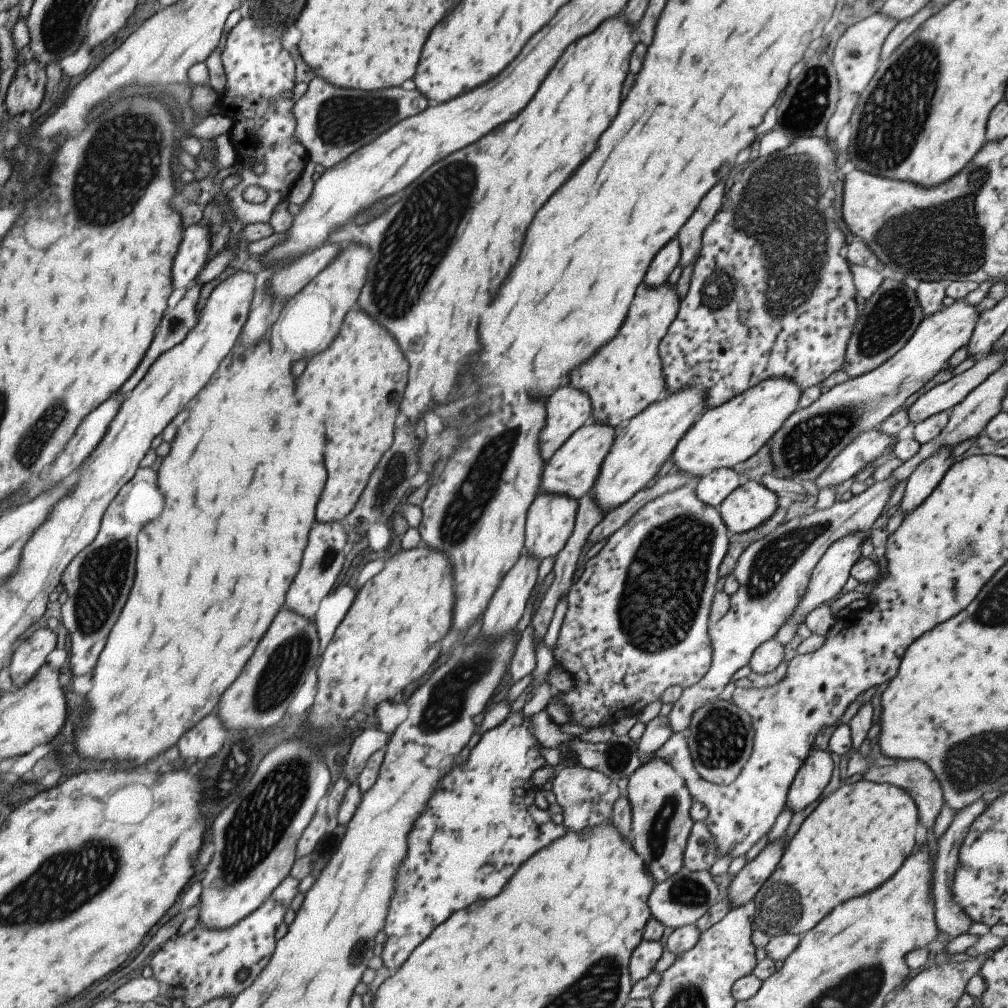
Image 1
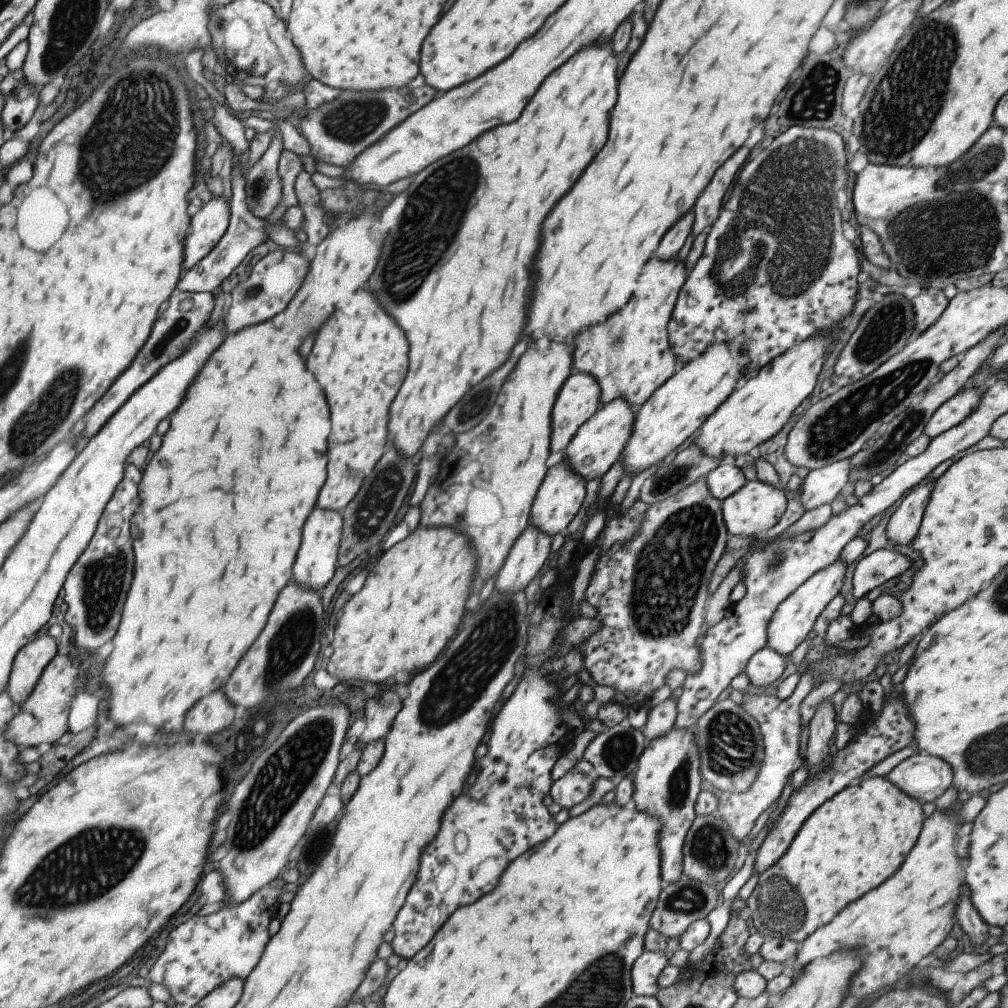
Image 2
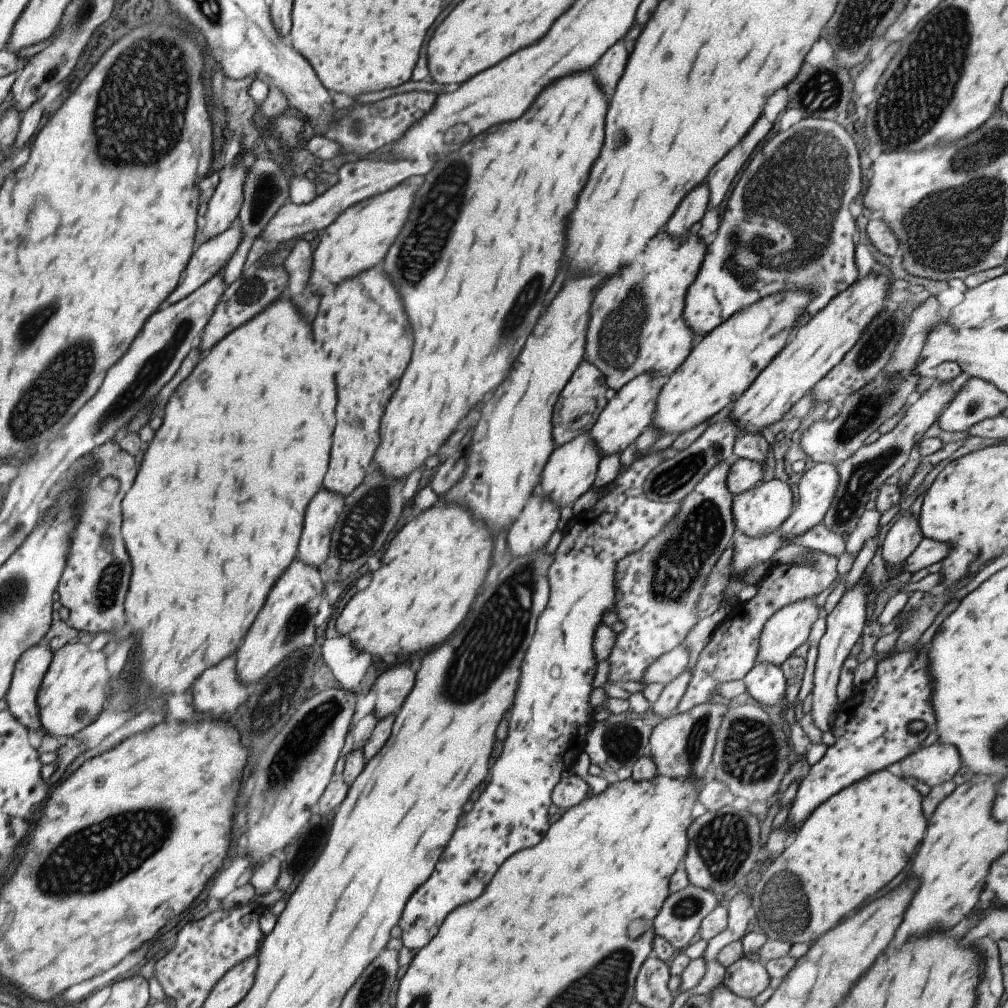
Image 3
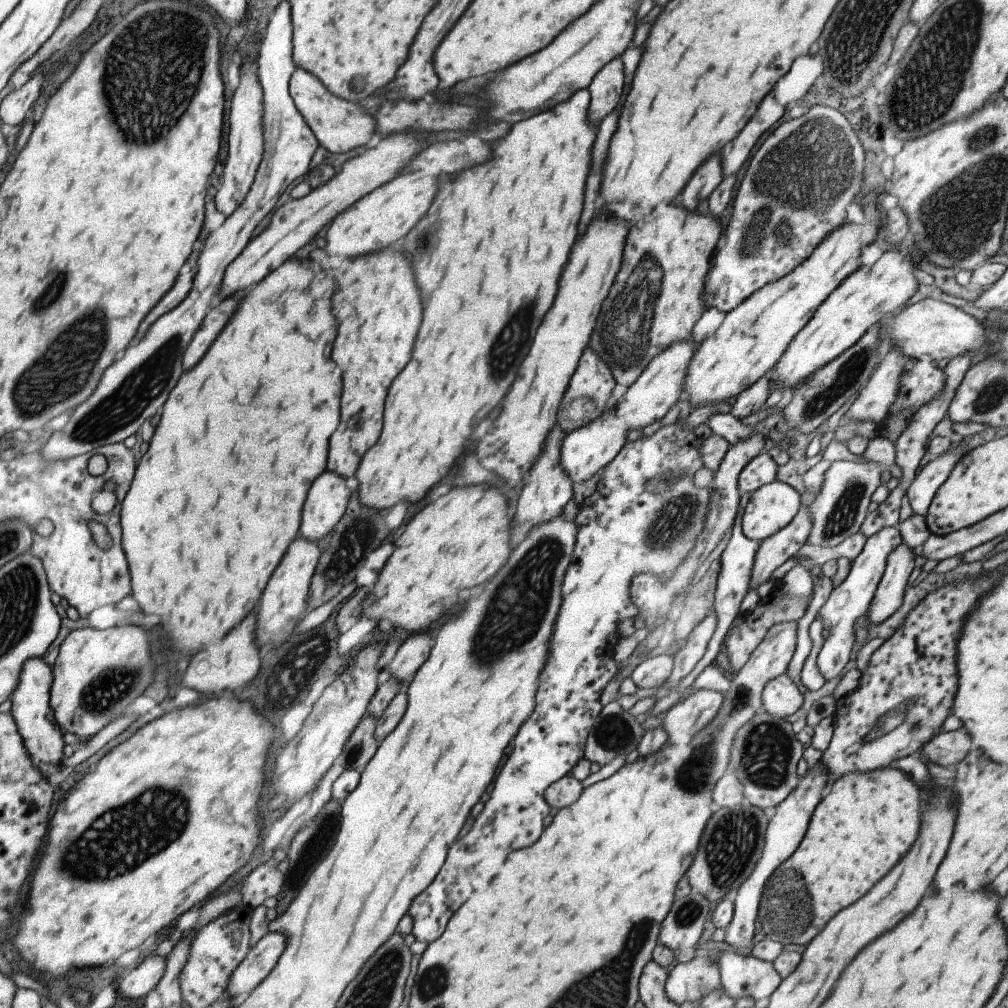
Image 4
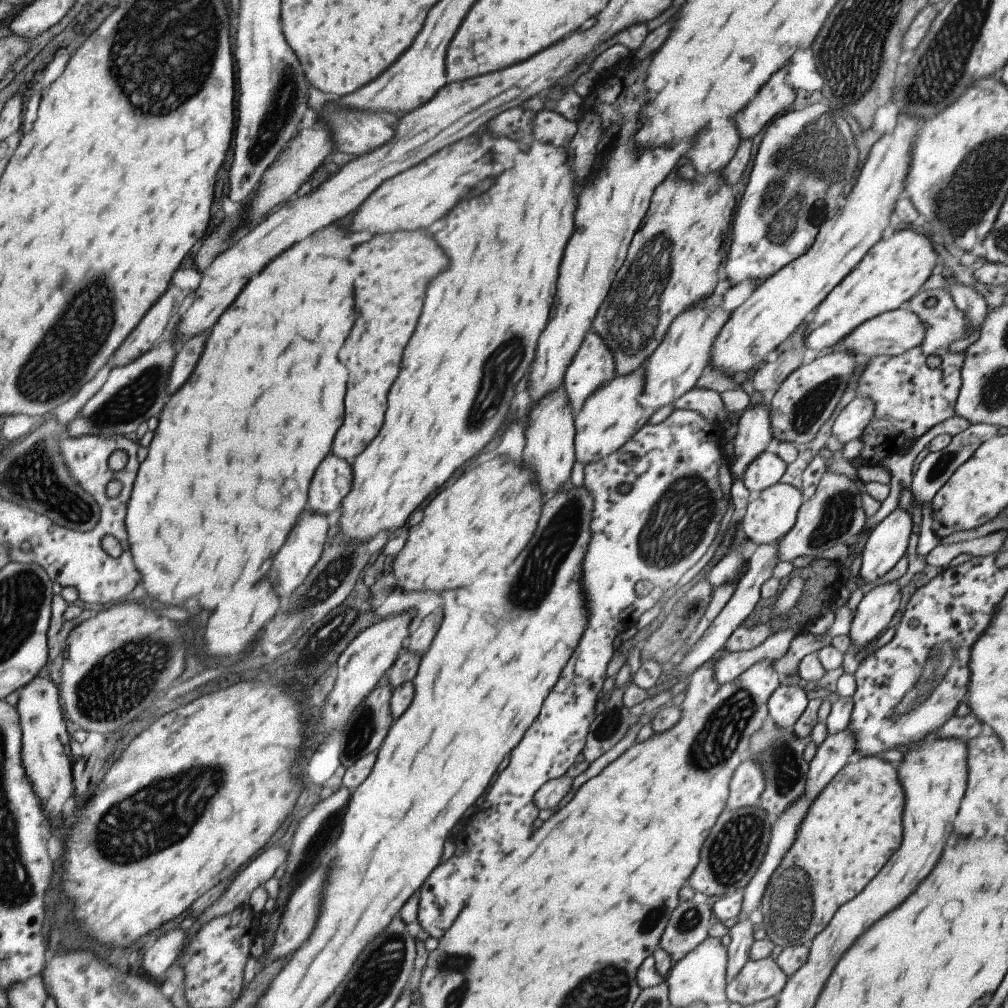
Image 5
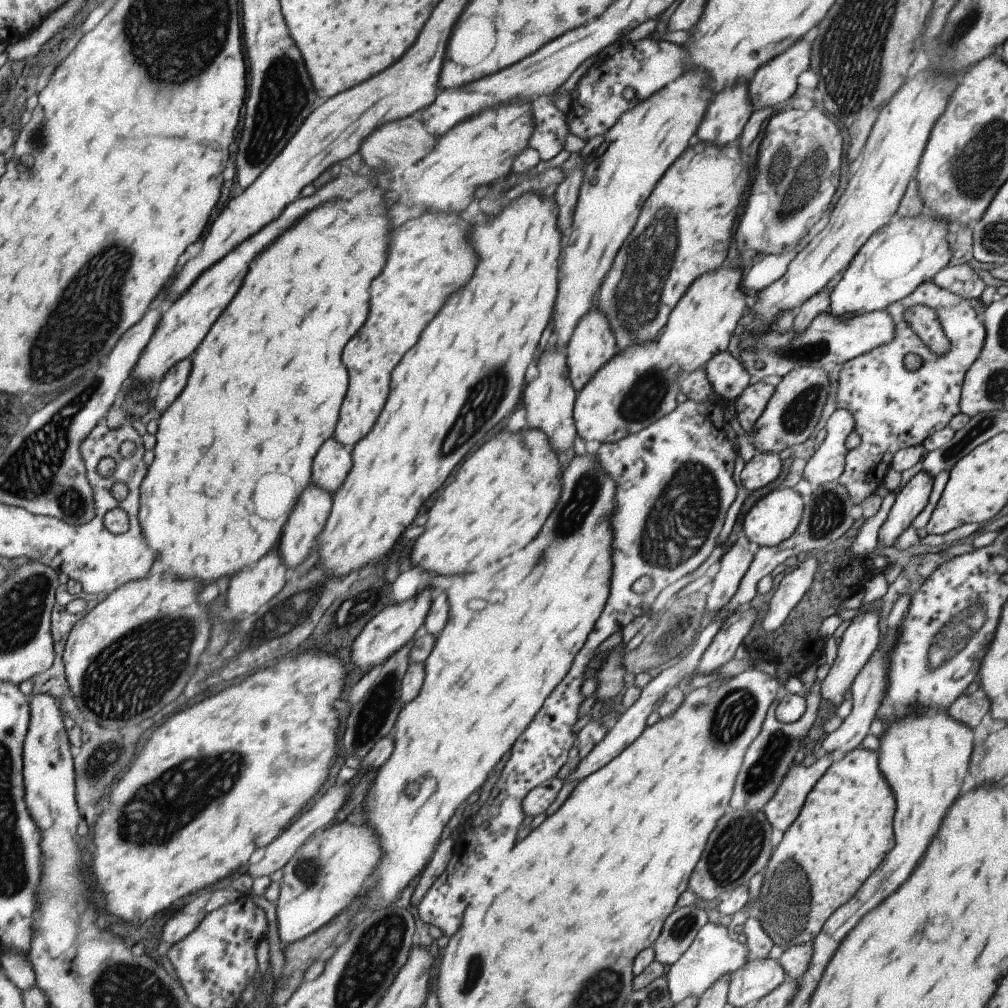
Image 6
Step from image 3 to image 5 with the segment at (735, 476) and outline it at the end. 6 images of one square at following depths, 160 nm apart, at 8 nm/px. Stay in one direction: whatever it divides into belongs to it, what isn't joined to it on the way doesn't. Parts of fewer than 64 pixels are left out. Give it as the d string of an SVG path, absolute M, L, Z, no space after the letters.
M770 448L756 456L742 472L746 492L761 492L774 485L785 472L786 464Z

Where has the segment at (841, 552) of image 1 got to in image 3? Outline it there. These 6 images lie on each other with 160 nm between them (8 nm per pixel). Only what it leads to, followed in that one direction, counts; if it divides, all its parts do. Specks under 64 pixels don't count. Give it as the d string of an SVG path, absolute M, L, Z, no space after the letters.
M807 596L803 600L795 600L795 602L779 608L767 618L759 636L756 662L767 662L773 666L780 666L791 656L791 652L797 646L806 642L812 624L821 616L821 609L814 603L815 598L816 596L811 596L811 598Z

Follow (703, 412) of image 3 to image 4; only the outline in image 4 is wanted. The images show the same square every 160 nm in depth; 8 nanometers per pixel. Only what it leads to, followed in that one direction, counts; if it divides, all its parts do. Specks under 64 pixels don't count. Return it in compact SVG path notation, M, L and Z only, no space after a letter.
M871 191L862 198L863 223L855 224L846 222L840 224L834 231L829 232L819 244L815 245L811 254L798 264L785 276L764 284L759 290L752 292L743 302L725 313L717 330L706 336L697 346L691 360L689 361L686 375L684 376L684 396L689 399L690 405L701 404L701 402L727 402L727 398L737 396L742 390L750 387L758 378L767 376L772 370L779 357L786 351L787 345L798 330L801 330L807 321L813 316L813 311L839 286L843 279L846 279L855 269L858 268L860 250L870 245L875 235L880 233L880 214L875 207L877 191Z

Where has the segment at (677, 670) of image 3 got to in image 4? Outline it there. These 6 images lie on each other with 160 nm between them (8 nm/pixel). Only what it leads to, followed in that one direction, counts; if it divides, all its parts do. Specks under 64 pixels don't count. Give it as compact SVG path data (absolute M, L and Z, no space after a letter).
M664 654L647 658L635 666L630 674L637 688L657 688L672 671L672 657Z

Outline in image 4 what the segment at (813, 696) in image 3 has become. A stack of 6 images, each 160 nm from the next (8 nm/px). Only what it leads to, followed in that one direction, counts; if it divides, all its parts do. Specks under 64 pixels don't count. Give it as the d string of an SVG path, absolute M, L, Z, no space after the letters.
M894 526L882 528L879 532L868 536L861 552L851 562L846 578L839 586L830 590L827 600L824 600L818 608L818 616L826 624L826 627L829 628L829 636L823 641L816 658L817 668L826 681L835 678L835 676L841 676L845 664L849 662L851 644L854 640L853 622L859 616L866 614L870 600L873 598L876 584L880 581L883 574L887 557L901 543L901 535Z

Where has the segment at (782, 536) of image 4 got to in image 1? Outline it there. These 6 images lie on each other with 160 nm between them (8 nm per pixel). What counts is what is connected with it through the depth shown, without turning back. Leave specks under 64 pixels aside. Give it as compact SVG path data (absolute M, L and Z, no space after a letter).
M876 428L858 434L833 460L823 472L814 478L814 487L824 489L835 487L843 480L849 480L868 462L881 455L894 436L878 432Z

